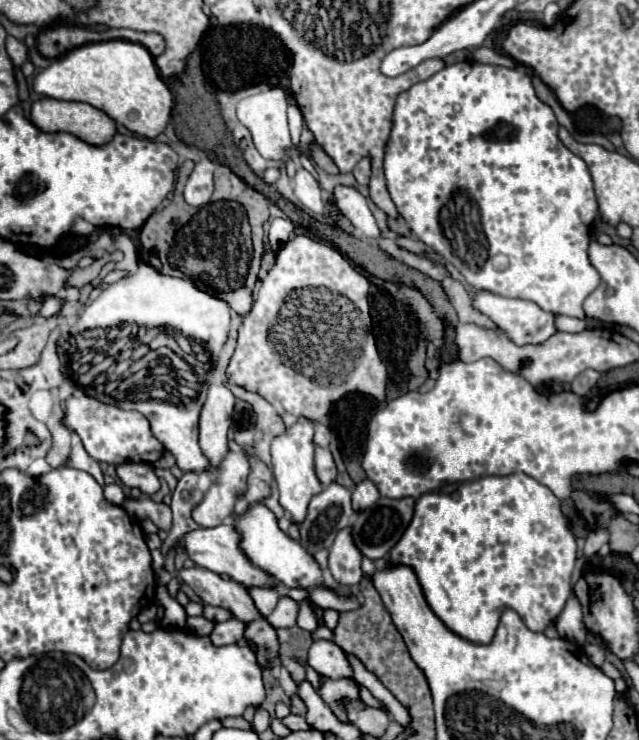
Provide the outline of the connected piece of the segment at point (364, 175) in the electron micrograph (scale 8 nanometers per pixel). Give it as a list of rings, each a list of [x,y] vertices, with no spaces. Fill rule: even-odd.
[[[362,159],[360,163],[358,163],[358,167],[352,171],[354,173],[354,177],[356,177],[356,181],[360,183],[360,185],[368,185],[368,179],[370,179],[370,159]]]

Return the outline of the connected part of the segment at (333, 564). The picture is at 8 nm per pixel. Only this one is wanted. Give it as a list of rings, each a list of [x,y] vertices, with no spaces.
[[[352,527],[340,529],[334,539],[334,545],[330,547],[330,557],[328,557],[330,575],[340,585],[346,585],[346,587],[358,585],[362,579],[360,561],[362,561],[362,553],[354,545]]]

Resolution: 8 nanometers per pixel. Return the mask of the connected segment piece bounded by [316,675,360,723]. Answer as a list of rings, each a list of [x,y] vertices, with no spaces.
[[[320,675],[320,687],[316,689],[316,693],[322,697],[322,701],[332,709],[332,713],[342,723],[350,723],[346,703],[360,699],[360,683],[358,681],[354,681],[352,677],[328,679],[328,677]]]

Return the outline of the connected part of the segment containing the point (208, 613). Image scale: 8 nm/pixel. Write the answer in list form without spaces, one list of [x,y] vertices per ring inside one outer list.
[[[206,605],[206,607],[204,607],[204,617],[210,619],[210,621],[214,621],[214,623],[218,623],[218,621],[228,621],[228,619],[232,619],[234,615],[232,615],[230,611],[226,611],[224,607]]]

